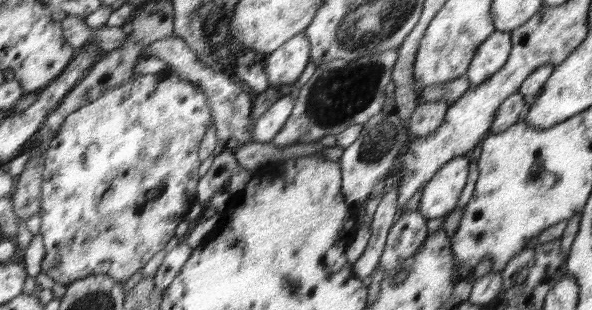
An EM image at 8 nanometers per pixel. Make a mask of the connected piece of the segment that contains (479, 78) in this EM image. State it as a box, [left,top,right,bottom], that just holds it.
[465,29,512,88]

